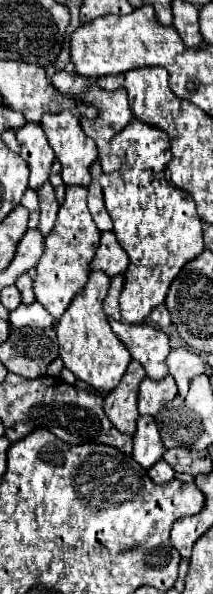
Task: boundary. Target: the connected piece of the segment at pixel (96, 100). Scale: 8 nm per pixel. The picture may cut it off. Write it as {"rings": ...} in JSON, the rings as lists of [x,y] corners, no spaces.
{"rings":[[[83,80],[81,86],[93,86],[93,88],[83,88],[83,96],[91,94],[91,104],[99,110],[97,120],[79,120],[83,132],[95,140],[97,148],[99,148],[99,162],[105,174],[115,172],[121,166],[121,160],[117,156],[111,154],[109,150],[109,142],[115,134],[119,134],[133,118],[131,108],[127,104],[127,90],[119,88],[113,92],[107,92],[103,88],[99,88],[97,84]]]}

